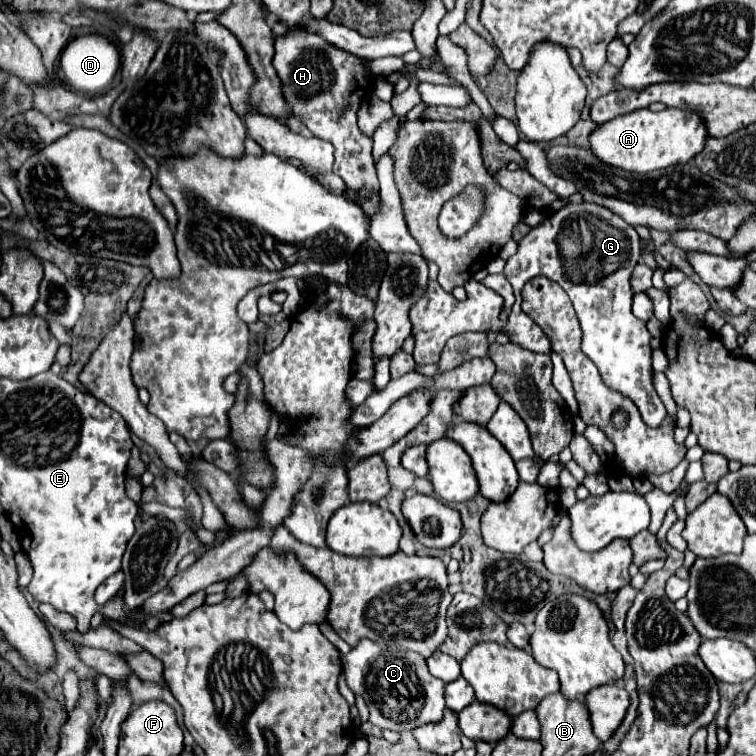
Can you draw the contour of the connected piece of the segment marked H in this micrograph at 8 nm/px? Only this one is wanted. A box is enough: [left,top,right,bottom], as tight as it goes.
[274,31,378,201]

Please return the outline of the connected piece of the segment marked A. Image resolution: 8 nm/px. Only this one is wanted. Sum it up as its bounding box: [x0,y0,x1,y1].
[590,107,708,173]

